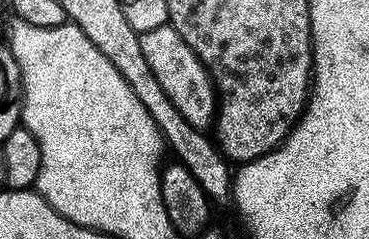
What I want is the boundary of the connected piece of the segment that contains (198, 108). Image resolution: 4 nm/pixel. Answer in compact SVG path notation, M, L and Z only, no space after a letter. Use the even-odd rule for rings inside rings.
M169 26L160 30L141 33L142 49L144 58L148 58L148 66L152 66L152 74L160 81L160 86L164 86L164 94L172 98L176 110L184 114L192 126L203 130L209 129L215 123L220 111L220 93L214 86L214 79L210 77L210 71L200 62L198 55L176 34L176 30Z

